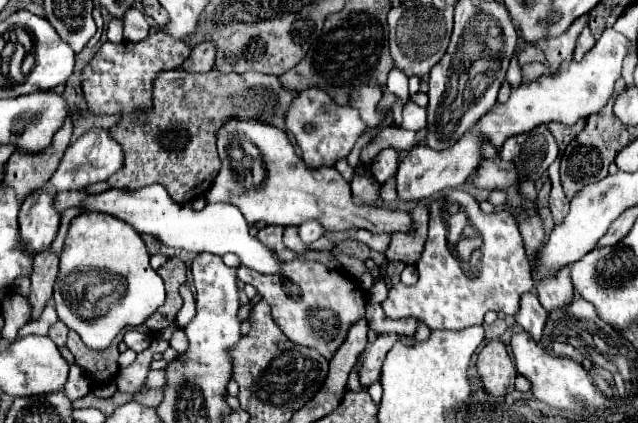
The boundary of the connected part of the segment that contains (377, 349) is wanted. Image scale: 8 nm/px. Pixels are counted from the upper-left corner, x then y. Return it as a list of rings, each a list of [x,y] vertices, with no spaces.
[[[388,333],[388,335],[378,335],[378,339],[374,343],[368,343],[366,349],[360,353],[360,369],[358,369],[358,377],[360,377],[360,385],[368,387],[372,381],[380,379],[380,367],[382,361],[386,357],[386,353],[390,351],[390,347],[398,341],[398,335]]]

